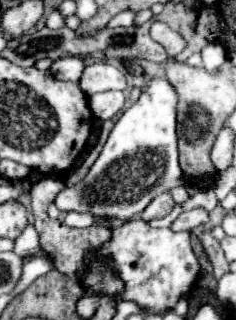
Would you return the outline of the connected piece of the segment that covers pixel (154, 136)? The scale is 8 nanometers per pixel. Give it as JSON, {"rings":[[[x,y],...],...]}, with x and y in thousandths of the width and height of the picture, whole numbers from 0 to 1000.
{"rings":[[[644,241],[610,266],[593,309],[559,322],[492,378],[364,559],[237,609],[246,653],[551,684],[593,672],[661,609],[780,578],[746,466],[746,322],[754,297],[712,247]]]}

